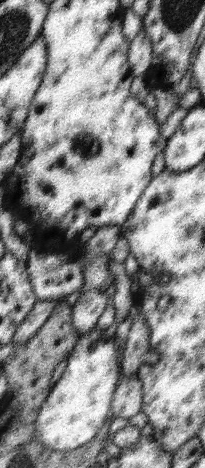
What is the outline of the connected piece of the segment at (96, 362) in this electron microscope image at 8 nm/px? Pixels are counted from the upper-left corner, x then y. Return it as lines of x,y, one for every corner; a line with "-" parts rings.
97,326
89,333
82,333
66,359
67,369
39,410
33,439
50,451
69,451
93,440
99,429
112,419
111,402
121,380
120,360
111,333

